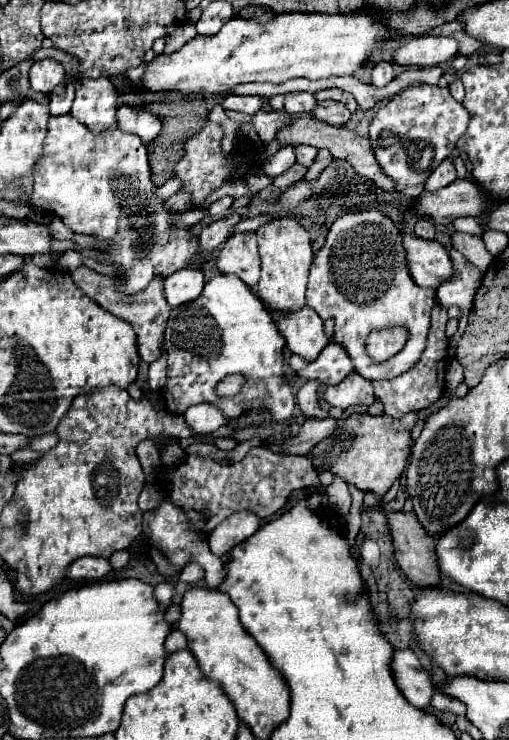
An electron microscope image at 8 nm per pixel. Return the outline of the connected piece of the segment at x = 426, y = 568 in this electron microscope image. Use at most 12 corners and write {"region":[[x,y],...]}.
{"region":[[388,513],[396,563],[416,587],[444,575],[414,513]]}

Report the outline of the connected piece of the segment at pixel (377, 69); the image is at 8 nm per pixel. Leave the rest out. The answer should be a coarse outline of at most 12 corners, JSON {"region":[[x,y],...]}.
{"region":[[390,63],[372,67],[372,85],[386,87],[394,79]]}

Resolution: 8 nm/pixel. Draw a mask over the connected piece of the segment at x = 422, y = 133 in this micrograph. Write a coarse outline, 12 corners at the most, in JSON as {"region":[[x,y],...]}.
{"region":[[438,85],[406,87],[370,123],[376,163],[414,199],[468,127]]}

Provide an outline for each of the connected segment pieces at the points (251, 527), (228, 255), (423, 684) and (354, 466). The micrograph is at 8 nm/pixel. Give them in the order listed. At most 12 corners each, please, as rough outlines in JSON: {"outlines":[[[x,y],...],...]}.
{"outlines":[[[250,511],[232,513],[210,533],[216,557],[246,541],[262,521]],[[234,233],[218,255],[220,273],[248,287],[260,279],[254,233]],[[396,649],[390,669],[402,695],[430,707],[432,677],[410,649]],[[416,413],[350,415],[308,455],[382,497],[408,465]]]}

